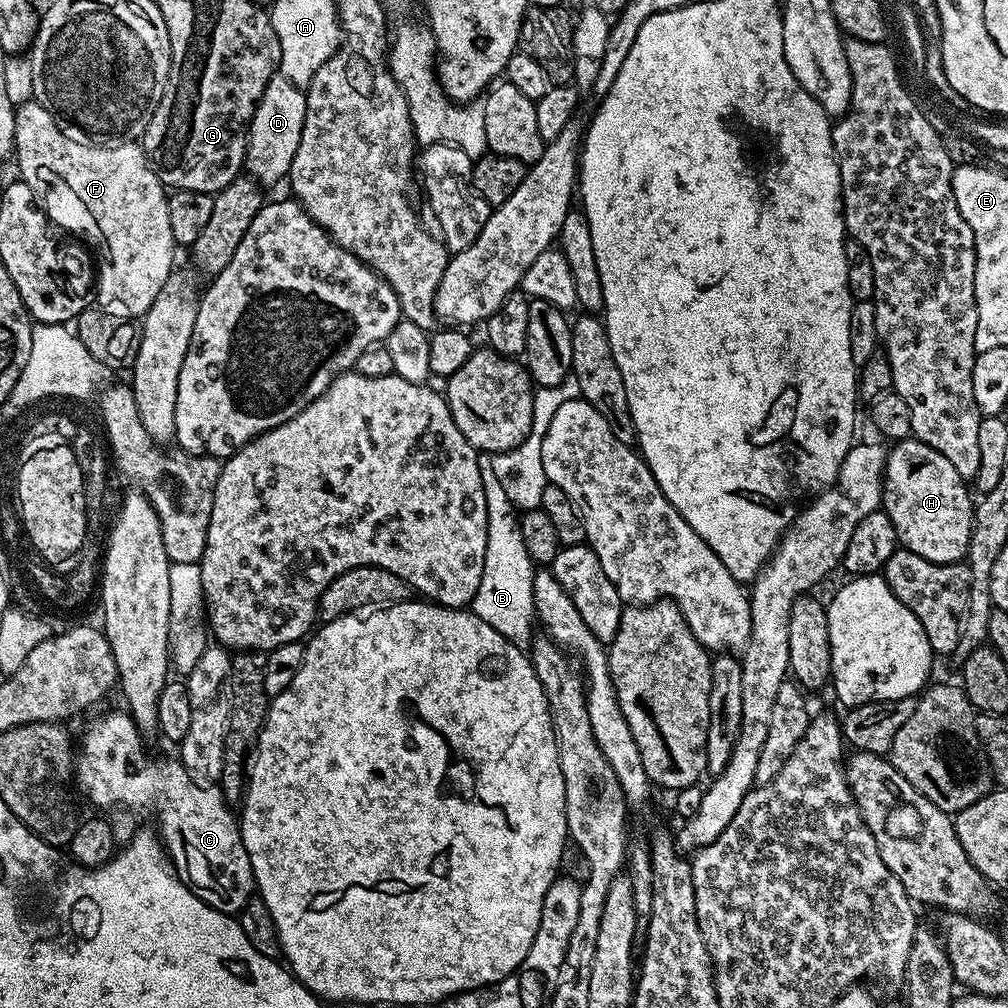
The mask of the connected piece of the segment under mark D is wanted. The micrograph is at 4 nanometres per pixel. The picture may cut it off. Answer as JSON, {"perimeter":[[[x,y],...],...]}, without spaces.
{"perimeter":[[[272,76],[248,127],[248,152],[244,155],[247,175],[264,186],[283,181],[292,169],[294,154],[298,154],[298,142],[302,142],[305,122],[305,89],[299,88],[285,76]]]}

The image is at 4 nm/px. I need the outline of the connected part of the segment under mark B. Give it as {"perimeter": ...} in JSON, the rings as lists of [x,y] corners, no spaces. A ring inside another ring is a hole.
{"perimeter":[[[488,454],[478,455],[478,466],[482,474],[482,486],[486,494],[486,562],[482,566],[482,582],[474,594],[470,610],[486,626],[494,626],[502,638],[514,646],[527,649],[534,639],[533,626],[537,623],[534,606],[534,574],[530,554],[526,554],[526,542],[522,542],[520,529],[521,513],[510,502],[506,489],[494,475],[494,462]]]}

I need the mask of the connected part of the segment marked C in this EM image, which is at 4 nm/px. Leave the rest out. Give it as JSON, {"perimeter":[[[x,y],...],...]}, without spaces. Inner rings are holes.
{"perimeter":[[[127,711],[112,712],[109,716],[94,721],[89,726],[84,741],[81,744],[79,741],[78,751],[74,756],[74,780],[79,791],[84,791],[92,804],[120,804],[116,806],[123,806],[128,810],[156,808],[156,816],[160,819],[159,839],[181,880],[187,883],[188,889],[199,900],[218,910],[229,914],[240,913],[248,901],[253,899],[254,881],[250,858],[240,837],[237,813],[215,783],[204,783],[195,779],[184,769],[179,759],[155,760],[150,753],[144,752],[144,740],[145,737]]]}

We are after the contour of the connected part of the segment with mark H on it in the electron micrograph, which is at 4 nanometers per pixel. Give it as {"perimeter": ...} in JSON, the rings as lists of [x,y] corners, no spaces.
{"perimeter":[[[897,440],[887,449],[882,511],[894,522],[897,541],[914,554],[930,558],[930,562],[959,564],[967,557],[974,507],[974,496],[968,488],[949,460],[926,442]]]}

